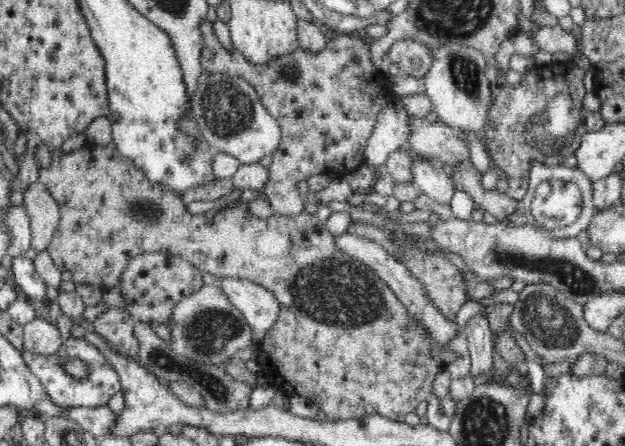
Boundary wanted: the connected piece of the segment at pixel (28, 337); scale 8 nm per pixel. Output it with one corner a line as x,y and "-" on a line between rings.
43,318
23,326
22,341
24,350
43,356
54,355
63,345
60,330

